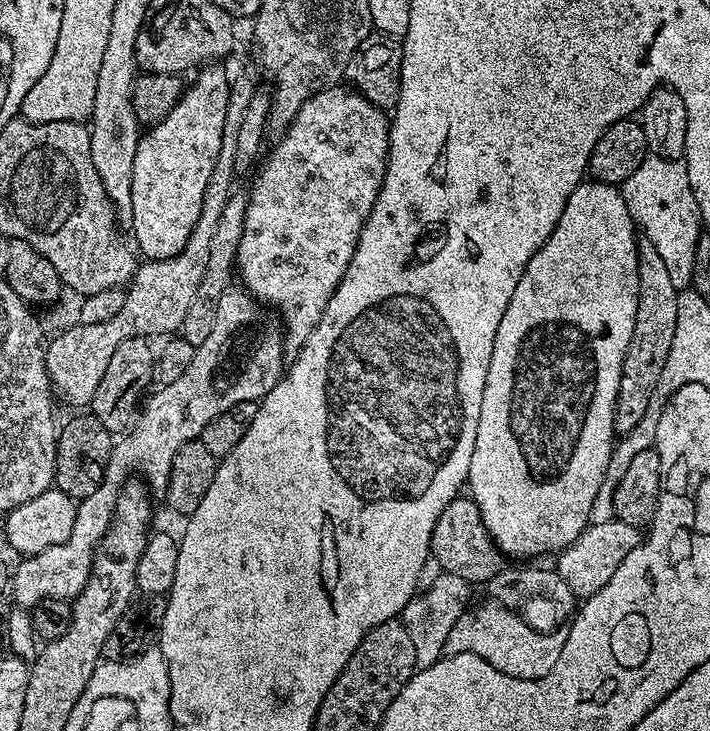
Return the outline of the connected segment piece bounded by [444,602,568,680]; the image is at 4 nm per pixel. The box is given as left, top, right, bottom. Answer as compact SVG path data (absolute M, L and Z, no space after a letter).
M488 602L469 606L454 622L450 635L446 637L445 656L473 652L478 658L486 658L494 670L510 674L514 678L533 680L535 676L544 676L554 666L562 646L566 646L567 631L557 630L552 633L535 632L513 609L505 608L500 603Z

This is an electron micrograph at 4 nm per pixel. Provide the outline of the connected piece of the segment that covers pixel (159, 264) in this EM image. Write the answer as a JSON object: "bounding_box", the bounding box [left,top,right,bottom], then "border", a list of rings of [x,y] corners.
{"bounding_box":[46,76,254,405],"border":[[[248,76],[231,85],[226,106],[226,126],[222,130],[222,150],[218,150],[218,162],[214,162],[214,174],[206,184],[206,198],[202,198],[202,214],[198,214],[198,222],[194,222],[194,230],[190,230],[186,246],[182,246],[182,250],[174,258],[141,263],[127,285],[122,310],[118,310],[114,318],[106,318],[106,322],[93,324],[76,322],[73,323],[73,328],[66,329],[61,336],[51,337],[46,354],[48,378],[51,387],[57,393],[64,392],[70,403],[91,405],[94,390],[98,390],[98,382],[102,382],[106,362],[110,362],[110,354],[114,354],[114,350],[118,350],[118,346],[121,342],[126,342],[126,338],[167,337],[169,334],[179,333],[186,318],[186,310],[190,310],[190,302],[194,302],[194,293],[198,291],[202,276],[206,274],[212,237],[226,202],[234,195],[232,183],[237,183],[238,180],[234,170],[234,154],[238,154],[238,126],[242,126],[242,118],[246,118],[246,106],[250,106],[253,91],[254,85]]]}

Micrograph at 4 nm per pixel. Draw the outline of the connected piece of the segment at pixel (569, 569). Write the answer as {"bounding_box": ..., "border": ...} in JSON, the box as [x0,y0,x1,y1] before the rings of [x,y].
{"bounding_box":[554,519,642,598],"border":[[[613,519],[605,523],[589,523],[584,529],[584,533],[576,539],[568,548],[559,553],[560,560],[554,564],[554,568],[559,572],[567,586],[576,598],[587,598],[593,596],[606,582],[610,582],[614,570],[622,566],[626,554],[640,545],[642,539],[641,529],[630,526],[626,522]]]}

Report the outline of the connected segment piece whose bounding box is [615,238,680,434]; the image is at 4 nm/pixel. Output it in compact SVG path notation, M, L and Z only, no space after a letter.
M637 239L638 250L638 314L634 318L634 334L622 362L618 394L616 395L616 430L623 434L638 425L649 405L650 394L666 366L670 346L674 343L674 326L678 322L678 298L680 292L670 283L670 274L654 248L654 242Z

